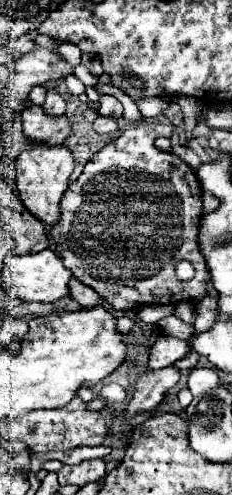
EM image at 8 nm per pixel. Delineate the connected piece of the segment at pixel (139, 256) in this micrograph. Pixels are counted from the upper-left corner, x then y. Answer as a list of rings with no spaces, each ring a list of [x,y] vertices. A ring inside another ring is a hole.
[[[119,135],[115,141],[107,143],[105,147],[101,147],[87,163],[83,173],[79,175],[77,181],[73,181],[69,185],[69,189],[63,193],[61,199],[61,217],[59,221],[51,227],[51,237],[57,243],[59,255],[65,263],[67,269],[71,269],[71,273],[83,281],[85,285],[93,287],[101,297],[105,297],[105,301],[115,307],[115,309],[131,309],[133,305],[151,305],[151,303],[179,303],[179,301],[191,301],[191,299],[203,299],[203,293],[207,293],[207,269],[205,269],[205,259],[199,253],[199,245],[197,245],[197,235],[199,235],[199,225],[201,225],[201,215],[203,215],[203,205],[201,205],[201,183],[197,179],[197,175],[193,173],[193,169],[183,163],[177,155],[173,153],[165,153],[159,151],[155,145],[155,135]],[[187,259],[193,263],[195,267],[195,277],[191,281],[181,283],[175,277],[175,261]]]

